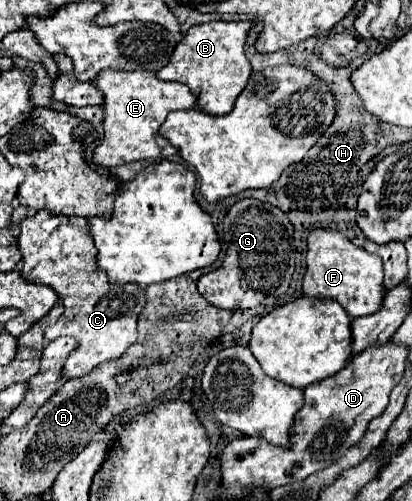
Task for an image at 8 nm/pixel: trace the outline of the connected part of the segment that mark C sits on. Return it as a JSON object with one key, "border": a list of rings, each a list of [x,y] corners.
{"border":[[[39,211],[19,225],[17,247],[23,255],[21,277],[51,287],[65,305],[63,317],[45,329],[45,339],[73,337],[77,347],[69,355],[63,377],[83,377],[103,361],[117,359],[137,339],[137,317],[145,305],[145,293],[137,285],[111,285],[105,273],[95,269],[95,245],[83,217],[65,217]]]}

